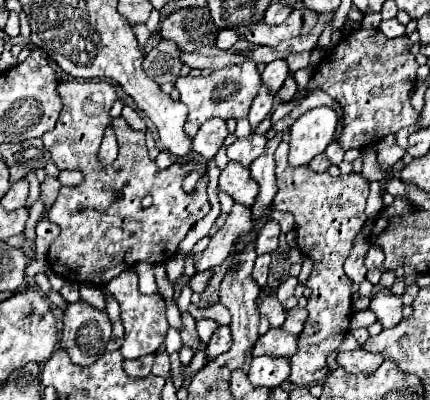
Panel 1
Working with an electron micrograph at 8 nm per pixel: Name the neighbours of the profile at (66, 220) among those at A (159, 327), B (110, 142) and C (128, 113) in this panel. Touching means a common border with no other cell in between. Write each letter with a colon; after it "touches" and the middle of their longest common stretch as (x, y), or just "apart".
A: touches (115, 275)
B: touches (118, 149)
C: touches (130, 124)

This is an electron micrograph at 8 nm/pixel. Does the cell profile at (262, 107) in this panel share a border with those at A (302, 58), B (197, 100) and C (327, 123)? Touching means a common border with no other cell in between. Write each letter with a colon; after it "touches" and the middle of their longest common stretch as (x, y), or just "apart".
A: apart
B: touches (253, 99)
C: apart

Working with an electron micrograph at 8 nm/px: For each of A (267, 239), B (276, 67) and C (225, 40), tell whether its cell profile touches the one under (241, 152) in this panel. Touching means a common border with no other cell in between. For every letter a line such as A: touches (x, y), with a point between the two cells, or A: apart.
A: apart
B: apart
C: apart

